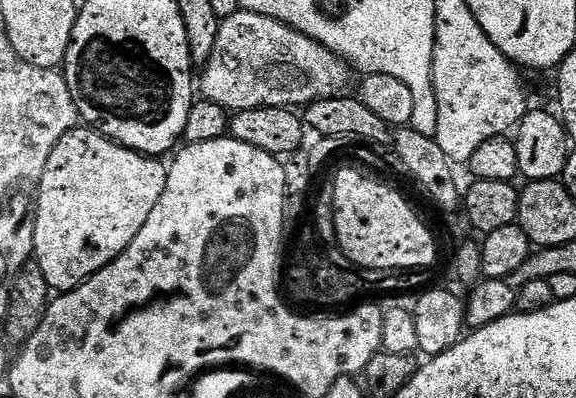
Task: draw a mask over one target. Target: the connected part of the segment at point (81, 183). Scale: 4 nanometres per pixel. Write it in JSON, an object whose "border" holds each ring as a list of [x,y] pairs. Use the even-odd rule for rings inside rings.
{"border":[[[80,125],[73,130],[67,131],[58,141],[58,145],[54,145],[54,149],[44,166],[44,171],[40,174],[38,180],[40,192],[36,195],[36,201],[34,197],[34,222],[31,224],[34,229],[34,249],[36,250],[34,263],[35,266],[42,269],[42,277],[46,277],[49,288],[56,293],[72,291],[78,285],[86,282],[91,275],[98,273],[103,267],[113,263],[130,245],[130,241],[134,241],[134,237],[138,237],[138,232],[142,230],[142,225],[146,225],[146,217],[150,217],[150,213],[154,210],[154,205],[158,205],[158,197],[162,197],[162,189],[166,189],[167,176],[167,166],[159,158],[151,155],[142,155],[138,151],[131,151],[129,147],[112,142],[111,139],[101,135],[95,129]]]}

